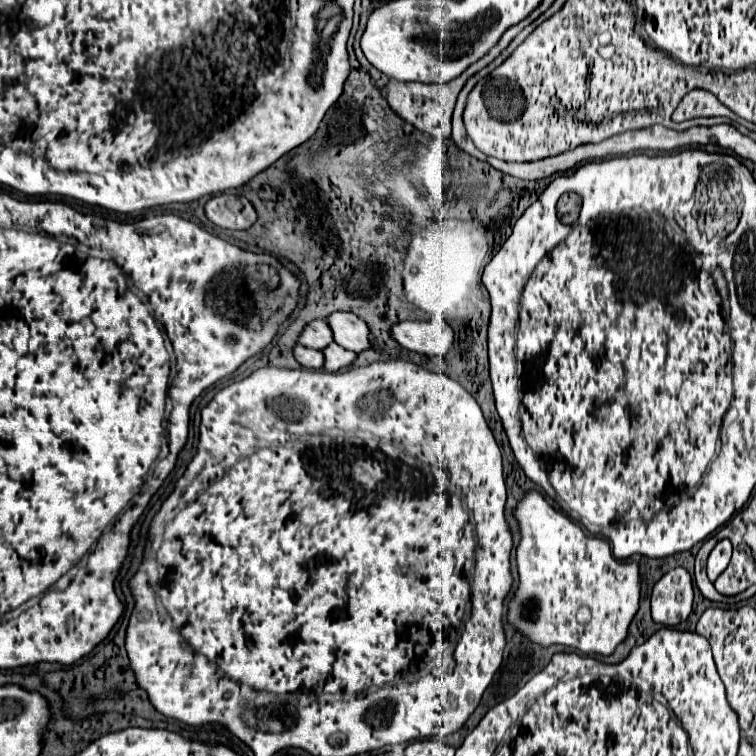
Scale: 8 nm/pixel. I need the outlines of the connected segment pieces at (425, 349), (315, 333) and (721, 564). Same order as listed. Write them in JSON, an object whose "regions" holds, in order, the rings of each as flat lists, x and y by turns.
{"regions":[[[441,320,437,324,433,322,401,322,401,324,395,324,393,326,393,332,391,336,407,350,411,352,417,352,417,354,427,354,427,356,439,356,439,358,445,358,447,352,451,350,453,346,453,340,455,340,455,332,453,328]],[[315,320,311,322,303,334,299,336,299,344,307,346,307,348,327,348,333,342,333,330,329,328,329,324,325,320]],[[725,538,717,542,717,546,711,550,707,560,707,574,711,582,715,582,715,578,727,568,729,560,731,560,731,542]]]}

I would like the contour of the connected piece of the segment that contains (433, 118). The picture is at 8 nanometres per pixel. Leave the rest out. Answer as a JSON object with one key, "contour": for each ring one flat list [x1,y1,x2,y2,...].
{"contour":[[467,72,465,76,445,84,445,86,437,86,437,84,401,84,401,82,389,82,387,90,385,90,385,98,389,102,389,106,407,122,411,122,415,128,419,128,421,132,427,132,431,136,439,136,443,140,451,138,451,114,455,110,455,102,457,96,461,92,461,88,465,86,465,82,471,78,471,74]]}

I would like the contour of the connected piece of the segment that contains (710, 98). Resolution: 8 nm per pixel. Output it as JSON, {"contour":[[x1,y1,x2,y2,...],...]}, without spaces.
{"contour":[[691,90,679,102,673,112,673,122,691,120,697,116,727,116,733,120,733,112,719,102,719,98,707,90]]}

